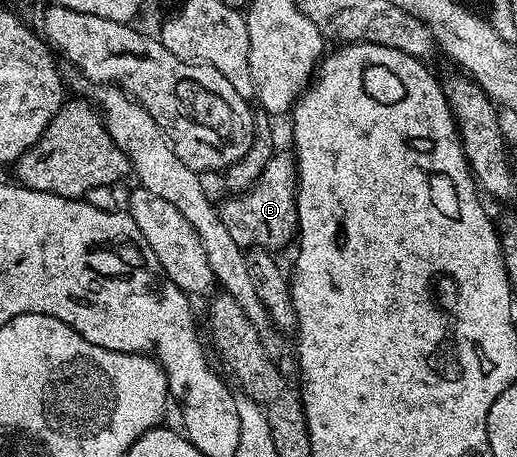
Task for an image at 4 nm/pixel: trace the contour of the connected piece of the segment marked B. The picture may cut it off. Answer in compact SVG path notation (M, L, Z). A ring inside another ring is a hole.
M275 153L272 155L255 184L242 194L227 196L219 204L218 210L222 217L223 225L229 230L230 237L242 248L260 247L264 251L276 253L279 247L286 246L291 239L293 242L298 235L295 158L291 154L281 155L281 153Z

